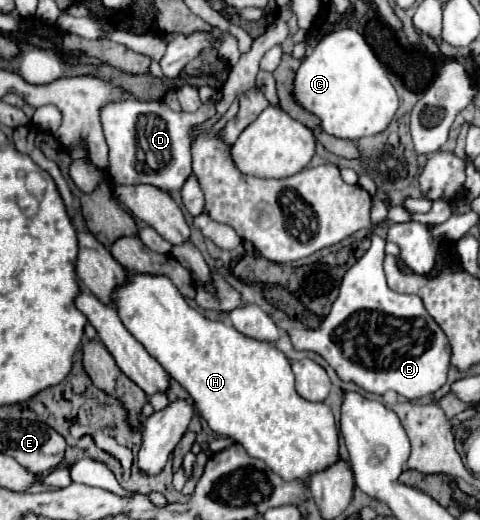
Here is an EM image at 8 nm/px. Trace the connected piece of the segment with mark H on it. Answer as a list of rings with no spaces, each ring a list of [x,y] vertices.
[[[128,272],[128,284],[116,288],[112,300],[128,332],[146,348],[152,358],[164,366],[164,370],[176,382],[188,390],[202,418],[216,434],[228,436],[242,444],[252,458],[264,460],[266,466],[286,482],[300,480],[308,484],[314,474],[334,466],[340,460],[338,430],[332,410],[324,402],[308,402],[294,392],[290,362],[280,350],[268,346],[266,342],[252,340],[220,320],[204,318],[198,310],[188,306],[184,296],[166,276]]]

